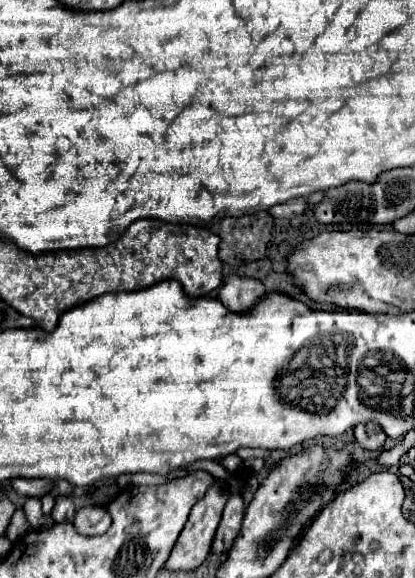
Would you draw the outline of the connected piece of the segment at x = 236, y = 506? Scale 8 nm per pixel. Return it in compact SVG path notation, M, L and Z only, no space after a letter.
M229 493L229 501L223 509L223 519L219 523L219 529L215 533L213 539L213 553L227 553L235 541L235 537L239 535L237 531L241 529L241 521L243 521L243 499L241 495L231 495Z

